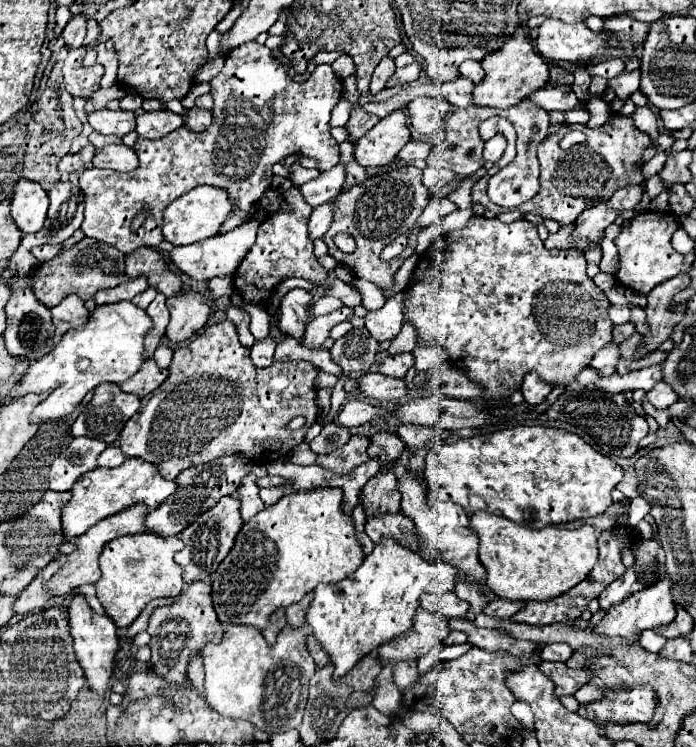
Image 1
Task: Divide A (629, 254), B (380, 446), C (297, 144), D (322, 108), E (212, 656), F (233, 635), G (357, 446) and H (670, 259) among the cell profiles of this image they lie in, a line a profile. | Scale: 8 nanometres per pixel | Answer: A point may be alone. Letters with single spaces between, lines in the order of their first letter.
A H
B
C D
E F
G

